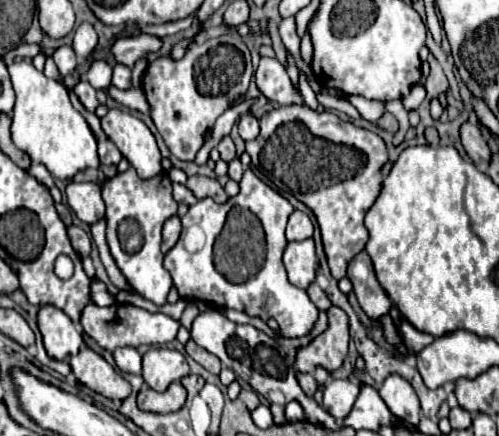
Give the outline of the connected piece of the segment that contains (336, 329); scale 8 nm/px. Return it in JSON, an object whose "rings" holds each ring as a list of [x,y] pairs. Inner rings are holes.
{"rings":[[[331,307],[327,311],[329,325],[309,345],[299,347],[295,355],[295,369],[301,373],[315,373],[317,365],[325,367],[327,373],[337,371],[349,353],[349,317],[343,309]]]}

